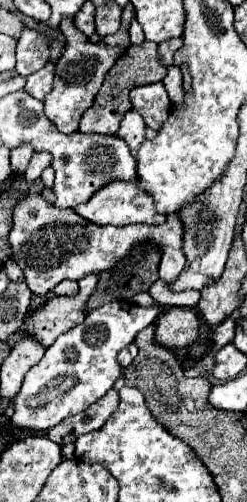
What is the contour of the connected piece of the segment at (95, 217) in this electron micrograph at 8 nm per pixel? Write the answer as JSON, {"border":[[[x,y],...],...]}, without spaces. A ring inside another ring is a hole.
{"border":[[[133,178],[133,182],[109,182],[109,186],[103,186],[101,190],[97,190],[97,194],[93,194],[93,198],[89,198],[89,202],[75,206],[75,212],[97,226],[107,226],[107,224],[113,224],[113,226],[129,226],[129,224],[159,226],[161,222],[167,220],[165,214],[159,214],[155,210],[149,194],[145,194],[145,190],[141,190],[137,186],[137,178]]]}

